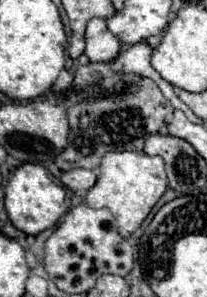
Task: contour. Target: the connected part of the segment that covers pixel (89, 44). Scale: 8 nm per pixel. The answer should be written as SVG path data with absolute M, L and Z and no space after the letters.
M92 18L86 26L86 56L90 62L110 62L118 56L120 42L102 18Z

